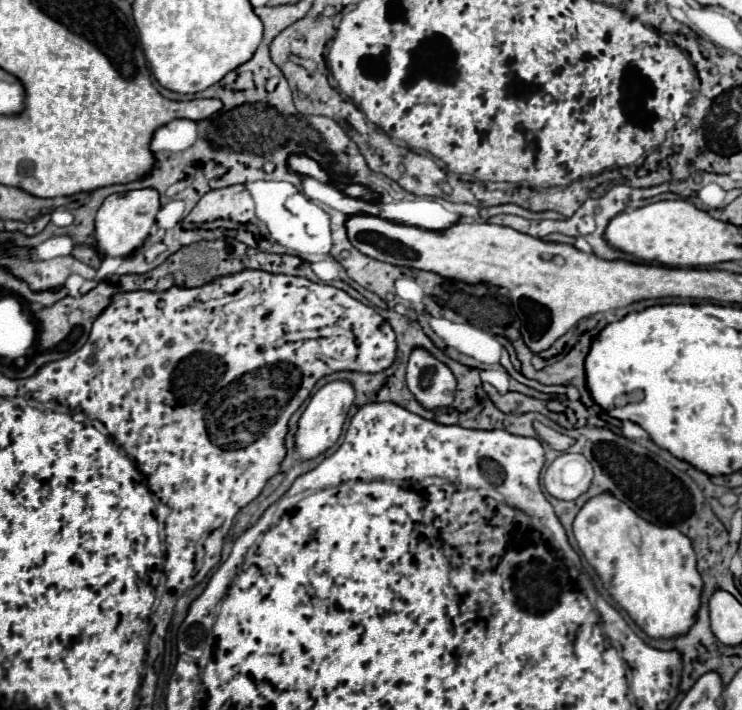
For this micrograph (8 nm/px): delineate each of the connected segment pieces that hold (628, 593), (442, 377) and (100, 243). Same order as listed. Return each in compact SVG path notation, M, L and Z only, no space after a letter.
M600 494L584 504L574 520L574 536L576 542L588 560L588 564L598 572L604 588L610 592L614 602L628 612L628 616L642 628L650 638L670 640L688 634L688 630L696 624L696 614L700 610L700 594L702 594L702 576L696 568L696 554L692 550L690 540L680 534L676 528L660 528L636 518L624 502L616 502L610 494Z
M416 348L406 370L406 384L426 410L448 408L456 396L456 378L446 364Z
M152 188L108 196L96 214L96 234L94 236L96 236L96 248L100 256L122 258L138 250L148 238L152 224L156 222L158 210L160 210L160 196Z

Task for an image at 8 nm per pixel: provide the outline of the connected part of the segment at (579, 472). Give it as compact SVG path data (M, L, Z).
M582 454L558 456L544 474L544 488L558 500L576 500L592 484L592 464Z

